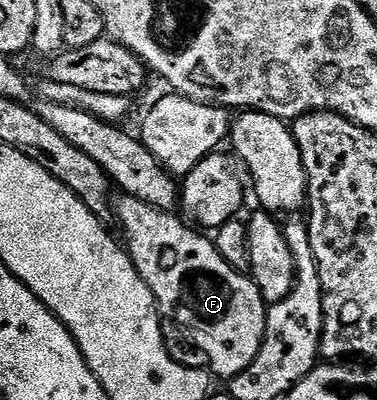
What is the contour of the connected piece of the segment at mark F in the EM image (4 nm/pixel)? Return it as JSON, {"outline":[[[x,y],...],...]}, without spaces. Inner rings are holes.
{"outline":[[[119,196],[114,199],[113,214],[119,217],[122,241],[131,255],[131,263],[149,292],[153,292],[160,315],[164,319],[172,318],[195,341],[196,348],[207,357],[206,369],[216,379],[230,380],[245,372],[245,368],[257,360],[257,352],[261,352],[267,319],[268,305],[254,280],[231,267],[219,254],[214,241],[184,221],[178,213],[158,210],[130,196]]]}

